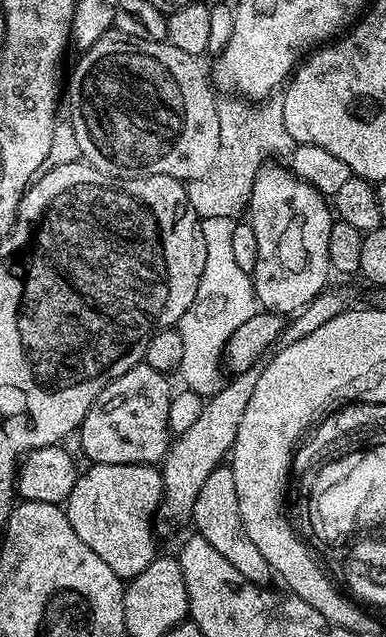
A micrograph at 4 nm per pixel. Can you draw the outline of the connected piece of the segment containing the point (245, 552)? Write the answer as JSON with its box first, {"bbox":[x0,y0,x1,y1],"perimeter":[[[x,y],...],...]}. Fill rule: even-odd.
{"bbox":[190,466,272,585],"perimeter":[[[219,466],[208,474],[204,486],[200,486],[200,494],[196,494],[196,502],[190,515],[193,531],[213,546],[223,556],[228,566],[240,570],[244,578],[253,584],[269,585],[272,580],[272,569],[268,558],[260,554],[260,549],[252,543],[248,530],[244,530],[244,522],[240,518],[240,502],[236,498],[236,478],[229,466]]]}

